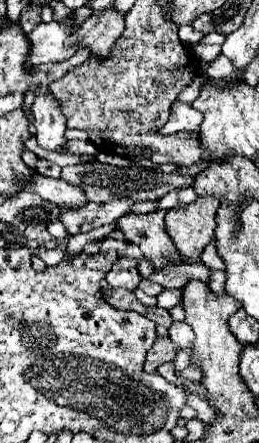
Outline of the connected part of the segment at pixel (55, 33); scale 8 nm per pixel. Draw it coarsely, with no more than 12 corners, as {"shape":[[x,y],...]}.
{"shape":[[69,20],[41,22],[25,34],[31,52],[25,70],[69,60],[77,52],[65,44]]}

